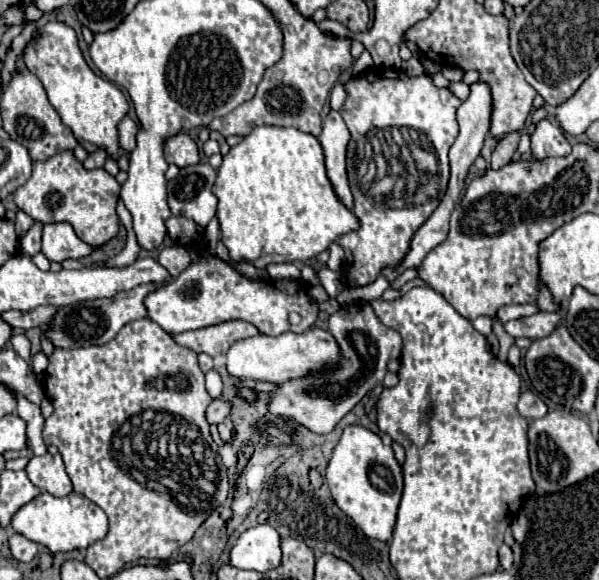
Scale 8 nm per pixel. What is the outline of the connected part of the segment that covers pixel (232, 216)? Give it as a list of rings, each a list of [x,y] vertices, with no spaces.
[[[256,126],[240,144],[232,146],[218,168],[212,192],[218,198],[216,218],[220,222],[222,242],[234,262],[246,260],[256,268],[266,268],[272,262],[310,260],[326,250],[342,234],[356,230],[356,216],[338,200],[326,176],[324,154],[320,142],[306,132],[282,126]]]

